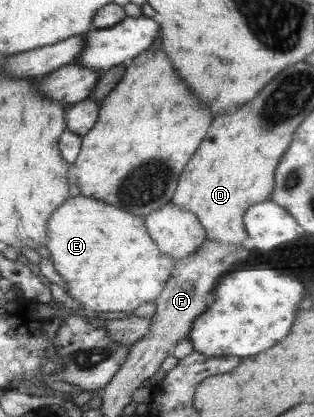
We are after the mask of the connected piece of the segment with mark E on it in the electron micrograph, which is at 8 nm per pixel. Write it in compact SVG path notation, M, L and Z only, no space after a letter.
M70 196L56 211L52 212L47 223L46 247L52 251L52 263L56 271L70 285L68 295L72 295L80 307L88 309L91 314L111 316L131 312L145 303L160 297L166 282L175 270L175 261L164 255L152 243L152 237L146 231L144 217L132 215L126 209L96 201L91 197Z

